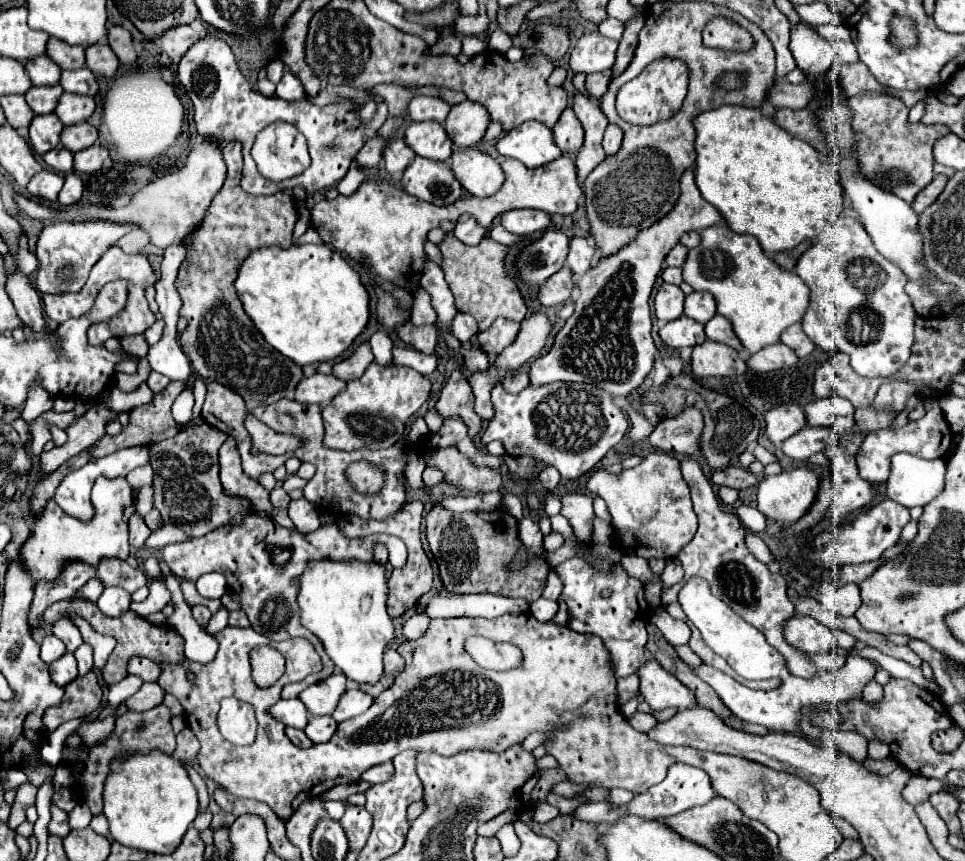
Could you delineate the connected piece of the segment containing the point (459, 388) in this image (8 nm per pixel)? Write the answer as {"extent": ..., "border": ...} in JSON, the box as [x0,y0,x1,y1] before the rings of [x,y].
{"extent":[437,371,481,437],"border":[[[453,371],[445,387],[441,389],[439,401],[437,401],[437,411],[443,417],[453,417],[459,415],[465,425],[469,427],[469,435],[475,437],[481,431],[481,417],[473,411],[473,393],[467,377],[461,371]]]}

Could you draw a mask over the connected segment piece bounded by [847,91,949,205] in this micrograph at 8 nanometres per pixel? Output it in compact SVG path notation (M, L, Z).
M865 91L861 95L849 97L847 107L853 111L851 119L851 129L855 135L853 147L857 151L857 163L861 167L861 175L865 175L865 179L869 179L873 185L897 195L899 199L911 205L915 195L933 181L935 161L931 147L941 135L947 135L949 129L945 125L941 127L941 125L909 123L907 107L901 99L875 91Z

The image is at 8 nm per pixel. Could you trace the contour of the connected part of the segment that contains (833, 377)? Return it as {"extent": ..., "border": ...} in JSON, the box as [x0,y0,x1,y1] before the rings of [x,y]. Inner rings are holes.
{"extent":[813,355,885,407],"border":[[[833,355],[821,363],[813,373],[813,395],[823,399],[829,395],[841,395],[853,403],[853,407],[869,407],[885,379],[865,379],[849,365],[849,355]]]}

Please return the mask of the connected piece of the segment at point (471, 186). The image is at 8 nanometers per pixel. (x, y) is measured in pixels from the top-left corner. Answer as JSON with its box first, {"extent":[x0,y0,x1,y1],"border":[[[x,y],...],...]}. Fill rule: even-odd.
{"extent":[451,147,505,197],"border":[[[477,147],[455,151],[451,157],[451,167],[461,185],[475,197],[495,195],[505,181],[499,161],[487,153],[481,153]]]}

